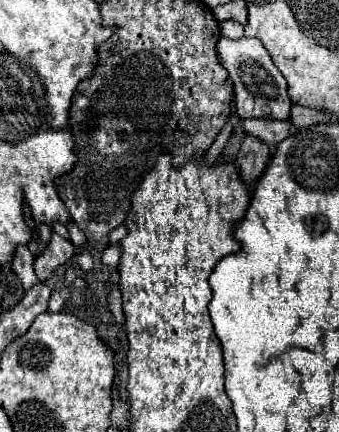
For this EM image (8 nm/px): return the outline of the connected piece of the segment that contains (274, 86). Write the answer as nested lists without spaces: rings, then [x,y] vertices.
[[[221,37],[217,43],[217,53],[223,67],[229,71],[235,83],[235,103],[237,103],[237,113],[241,119],[253,119],[253,117],[287,119],[289,117],[291,97],[287,93],[285,77],[277,71],[267,49],[263,47],[259,39],[241,37],[233,41],[233,39]]]

